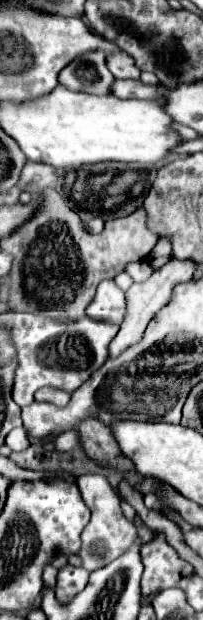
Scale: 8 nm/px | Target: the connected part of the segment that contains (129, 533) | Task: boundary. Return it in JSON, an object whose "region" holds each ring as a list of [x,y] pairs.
{"region":[[[97,474],[79,476],[77,486],[83,494],[85,504],[89,506],[89,510],[93,514],[91,522],[87,524],[87,528],[81,534],[81,548],[79,548],[77,556],[81,558],[81,566],[87,572],[95,572],[95,568],[103,568],[103,566],[111,564],[111,560],[119,558],[137,540],[137,528],[123,516],[123,512],[119,508],[119,498],[103,476],[97,476]]]}

